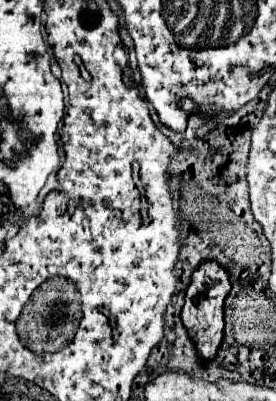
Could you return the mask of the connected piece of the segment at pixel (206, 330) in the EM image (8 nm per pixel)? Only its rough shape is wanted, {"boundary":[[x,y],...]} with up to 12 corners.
{"boundary":[[216,261],[192,273],[182,319],[202,363],[222,343],[228,273]]}

